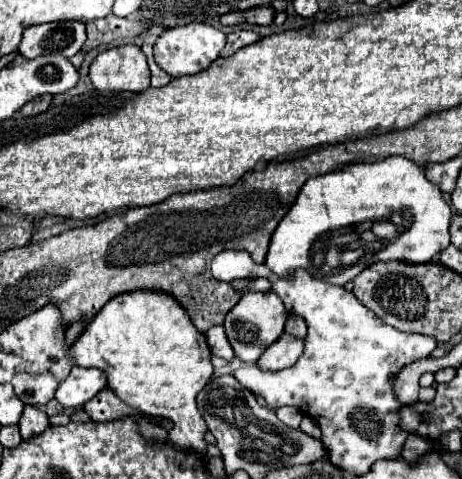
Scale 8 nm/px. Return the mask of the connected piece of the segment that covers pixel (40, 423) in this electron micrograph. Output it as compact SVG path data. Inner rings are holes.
M26 406L24 412L22 412L22 418L20 418L18 426L20 426L22 438L26 440L26 438L42 434L42 430L46 430L50 426L50 422L48 422L48 416L42 410L38 410L34 406Z

